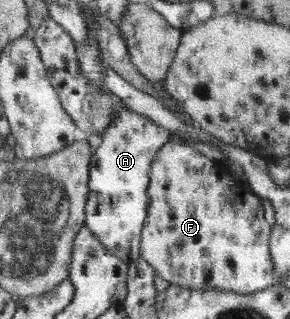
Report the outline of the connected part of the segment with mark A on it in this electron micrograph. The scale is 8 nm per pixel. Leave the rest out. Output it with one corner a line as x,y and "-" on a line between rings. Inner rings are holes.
125,107
113,119
116,121
109,124
100,146
92,155
86,225
97,234
111,254
131,262
141,255
142,231
151,205
148,191
152,182
153,161
172,133
153,123
149,117

